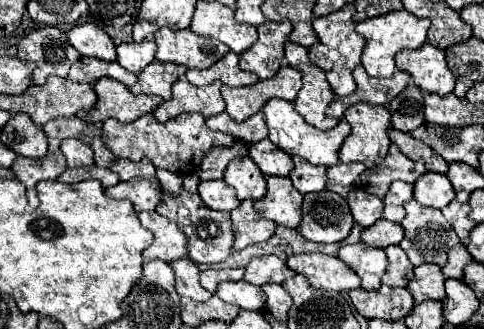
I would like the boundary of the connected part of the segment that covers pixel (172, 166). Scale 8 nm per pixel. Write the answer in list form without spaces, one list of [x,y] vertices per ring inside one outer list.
[[[151,113],[139,117],[133,125],[123,125],[119,121],[107,119],[103,125],[101,141],[115,157],[125,157],[131,161],[139,161],[147,157],[157,169],[167,169],[179,175],[187,175],[199,169],[203,157],[215,147],[231,147],[237,141],[221,131],[213,131],[205,125],[205,117],[199,113],[181,113],[167,123],[157,123]]]

